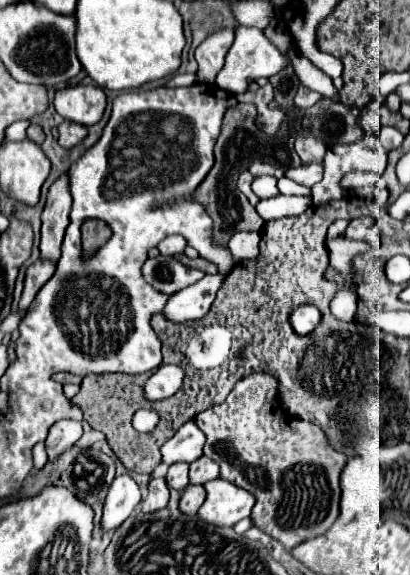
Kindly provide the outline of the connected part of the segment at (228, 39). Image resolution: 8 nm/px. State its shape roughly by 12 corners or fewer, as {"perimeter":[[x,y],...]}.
{"perimeter":[[234,30],[210,34],[196,48],[198,82],[214,84]]}

